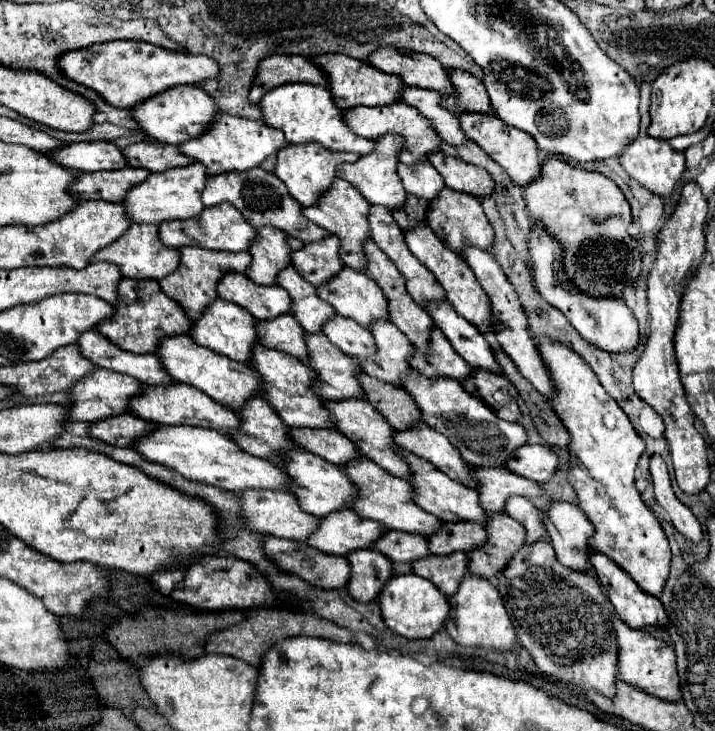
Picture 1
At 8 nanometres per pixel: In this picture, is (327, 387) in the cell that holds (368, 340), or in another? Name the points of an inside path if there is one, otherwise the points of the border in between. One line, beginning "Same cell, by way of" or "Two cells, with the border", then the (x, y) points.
Two cells, with the border (322, 332), (332, 345), (341, 349), (342, 353), (345, 353), (348, 357), (355, 357), (358, 361)

